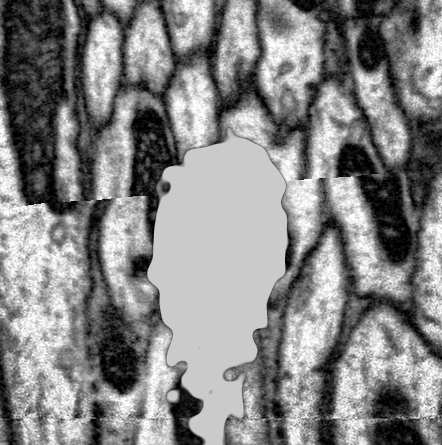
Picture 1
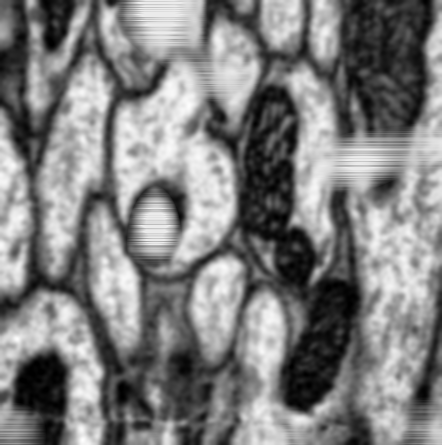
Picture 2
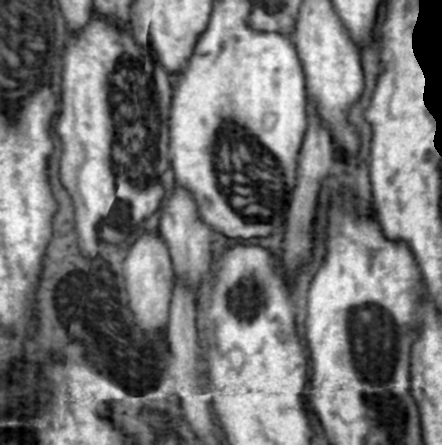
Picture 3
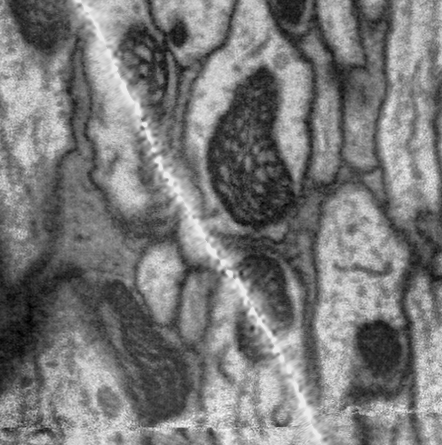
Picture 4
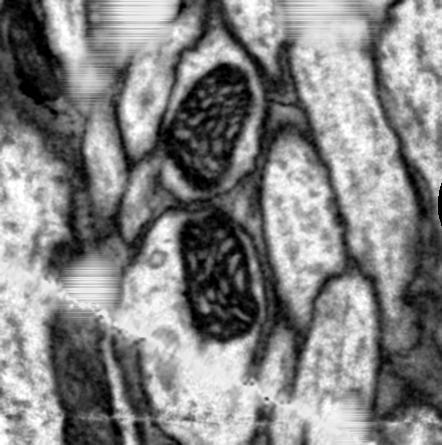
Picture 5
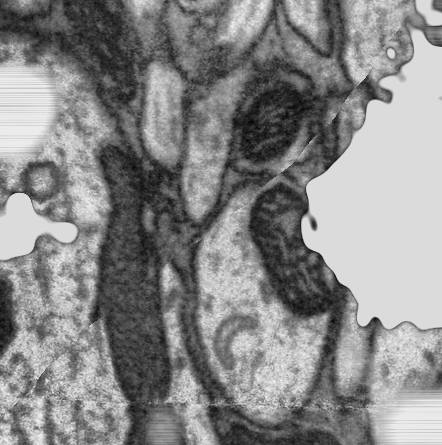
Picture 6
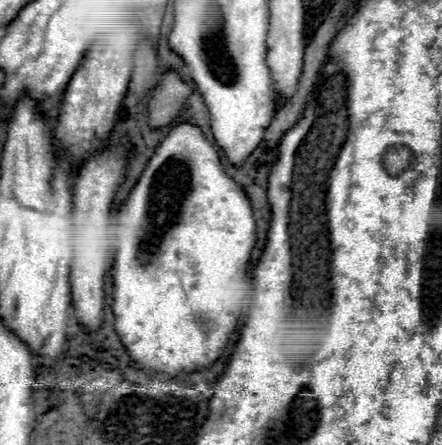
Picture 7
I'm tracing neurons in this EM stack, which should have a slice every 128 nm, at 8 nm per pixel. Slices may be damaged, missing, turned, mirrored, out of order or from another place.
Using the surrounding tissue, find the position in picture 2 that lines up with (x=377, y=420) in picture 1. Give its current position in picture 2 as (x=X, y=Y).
(x=53, y=419)

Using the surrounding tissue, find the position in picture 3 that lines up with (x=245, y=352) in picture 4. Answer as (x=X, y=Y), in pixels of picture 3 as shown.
(x=230, y=319)

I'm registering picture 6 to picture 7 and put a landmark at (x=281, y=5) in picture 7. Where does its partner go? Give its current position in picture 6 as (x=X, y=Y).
(x=166, y=30)

